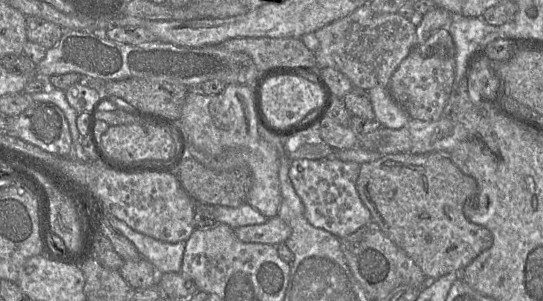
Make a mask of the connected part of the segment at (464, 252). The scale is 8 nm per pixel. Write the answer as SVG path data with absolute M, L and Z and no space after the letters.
M394 153L363 163L360 165L356 189L370 211L372 221L420 267L428 280L436 280L454 271L461 272L492 245L491 232L468 221L463 213L465 201L478 191L476 180L462 173L444 153Z

